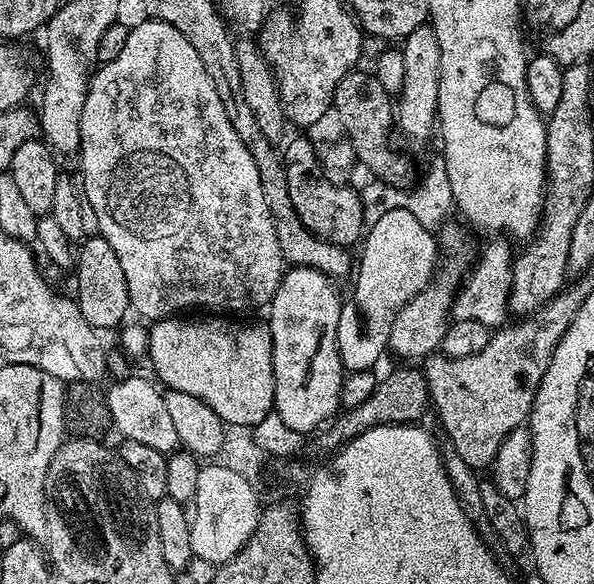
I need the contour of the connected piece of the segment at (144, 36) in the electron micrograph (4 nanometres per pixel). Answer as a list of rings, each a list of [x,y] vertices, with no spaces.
[[[143,18],[136,28],[132,27],[128,31],[121,54],[117,54],[113,62],[102,65],[92,75],[85,98],[85,110],[81,110],[81,138],[83,140],[79,143],[77,153],[79,168],[83,171],[81,195],[93,220],[95,215],[95,220],[99,223],[98,235],[104,236],[109,246],[113,246],[113,254],[117,254],[121,270],[125,270],[131,308],[139,311],[144,316],[144,321],[166,320],[168,316],[182,313],[182,308],[211,308],[207,310],[214,310],[219,314],[243,314],[239,312],[259,308],[262,304],[263,307],[270,305],[283,277],[285,263],[277,242],[274,219],[270,216],[269,206],[266,205],[261,190],[257,165],[245,143],[241,142],[233,130],[220,95],[213,87],[213,78],[209,78],[205,65],[201,63],[201,54],[193,50],[189,38],[185,38],[181,30],[177,30],[169,22]]]

